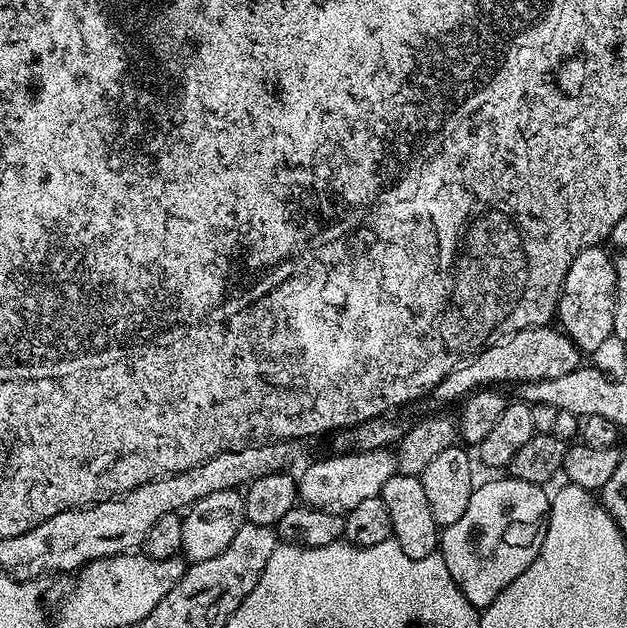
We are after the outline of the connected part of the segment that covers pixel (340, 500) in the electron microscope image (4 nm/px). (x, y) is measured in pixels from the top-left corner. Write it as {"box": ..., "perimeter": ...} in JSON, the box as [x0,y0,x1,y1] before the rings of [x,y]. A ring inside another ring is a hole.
{"box":[298,449,397,512],"perimeter":[[[390,449],[357,450],[354,452],[335,452],[332,458],[319,458],[311,462],[298,475],[299,498],[318,510],[346,512],[357,508],[364,500],[378,498],[385,480],[397,473],[394,453]]]}

